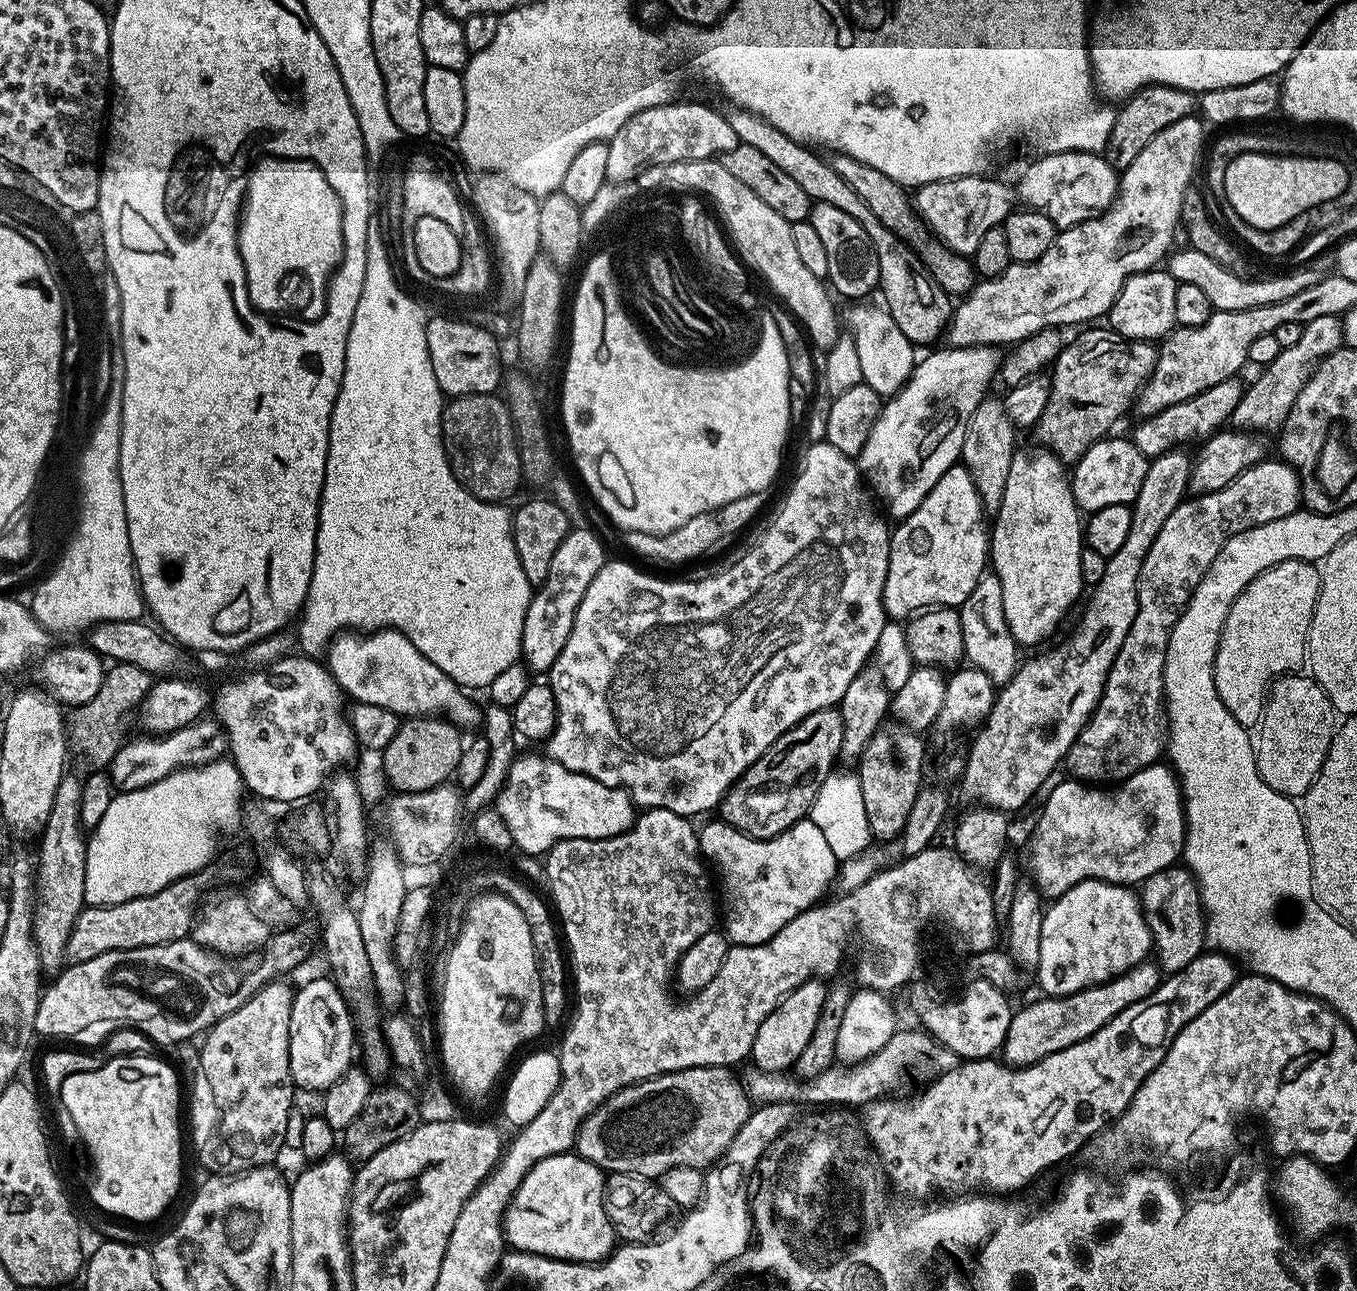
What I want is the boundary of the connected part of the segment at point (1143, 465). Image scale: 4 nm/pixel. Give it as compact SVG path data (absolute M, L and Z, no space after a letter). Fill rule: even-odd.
M1105 438L1091 444L1086 454L1082 454L1071 469L1072 493L1076 505L1085 513L1102 510L1102 506L1131 506L1138 498L1138 490L1142 490L1142 478L1146 478L1149 457L1144 456L1131 439L1112 439Z

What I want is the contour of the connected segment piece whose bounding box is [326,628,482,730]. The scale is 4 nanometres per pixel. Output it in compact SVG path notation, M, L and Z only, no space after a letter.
M393 628L363 634L355 630L341 632L328 645L327 656L326 667L338 682L341 692L357 704L386 706L386 710L394 710L401 718L441 716L461 730L481 723L481 705L476 705L461 685L438 670L438 666L434 666L434 662L430 662L430 658L406 638L406 634Z

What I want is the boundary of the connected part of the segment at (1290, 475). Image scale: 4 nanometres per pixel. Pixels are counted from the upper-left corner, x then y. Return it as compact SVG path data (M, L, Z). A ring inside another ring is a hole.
M1265 458L1250 466L1242 474L1238 474L1234 482L1222 486L1217 492L1185 498L1176 507L1174 514L1166 518L1166 526L1158 530L1158 538L1154 538L1154 546L1150 546L1142 562L1138 582L1138 614L1134 614L1126 642L1122 642L1122 650L1118 650L1118 658L1114 658L1114 666L1110 666L1110 674L1106 678L1096 709L1064 755L1063 767L1068 768L1069 777L1104 786L1109 782L1125 780L1127 776L1133 776L1138 770L1149 768L1161 759L1168 739L1168 714L1164 711L1164 663L1172 628L1190 602L1198 582L1202 582L1206 570L1212 565L1214 558L1218 558L1218 550L1222 550L1230 537L1242 530L1274 522L1274 518L1286 518L1286 514L1301 507L1300 476L1283 459L1272 459Z

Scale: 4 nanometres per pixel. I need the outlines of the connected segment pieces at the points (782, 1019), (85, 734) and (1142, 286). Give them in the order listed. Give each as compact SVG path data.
M811 978L785 996L784 1001L766 1018L766 1022L758 1026L750 1057L752 1062L756 1062L757 1069L779 1072L795 1065L798 1054L802 1054L802 1050L806 1050L806 1042L810 1042L810 1034L814 1034L814 1025L818 1022L818 1014L822 1012L822 1002L826 1002L827 993L823 979Z
M113 663L105 671L98 694L94 694L90 702L77 704L67 713L68 747L75 755L77 752L78 755L84 756L89 769L107 769L114 754L126 743L124 731L127 730L128 724L124 721L124 716L130 715L131 712L133 715L139 709L153 683L153 677L146 670L133 664Z
M1160 266L1128 276L1118 298L1114 298L1114 306L1107 314L1107 327L1126 340L1159 341L1177 327L1174 314L1178 294L1176 285L1176 279Z

